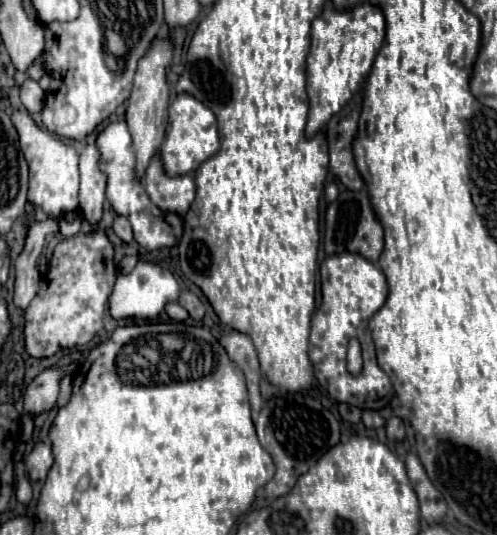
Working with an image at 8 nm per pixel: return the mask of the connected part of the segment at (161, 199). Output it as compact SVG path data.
M157 152L145 170L145 190L155 206L183 216L195 198L195 180L189 174L167 176Z

